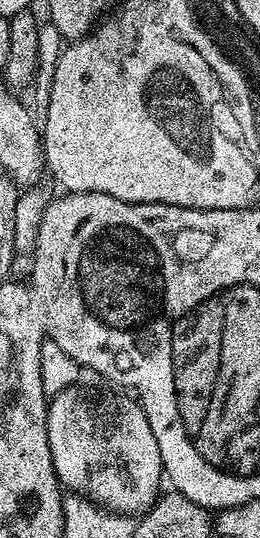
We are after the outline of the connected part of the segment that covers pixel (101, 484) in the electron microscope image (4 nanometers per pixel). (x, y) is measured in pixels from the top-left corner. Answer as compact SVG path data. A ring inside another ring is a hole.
M80 387L62 390L49 400L52 402L48 405L46 418L48 442L56 478L65 490L87 497L93 504L112 513L143 515L162 493L160 481L162 485L165 480L164 464L158 451L158 439L154 439L154 431L146 419L143 407L139 400L128 397L115 397L112 393L105 397L91 397L83 393Z

